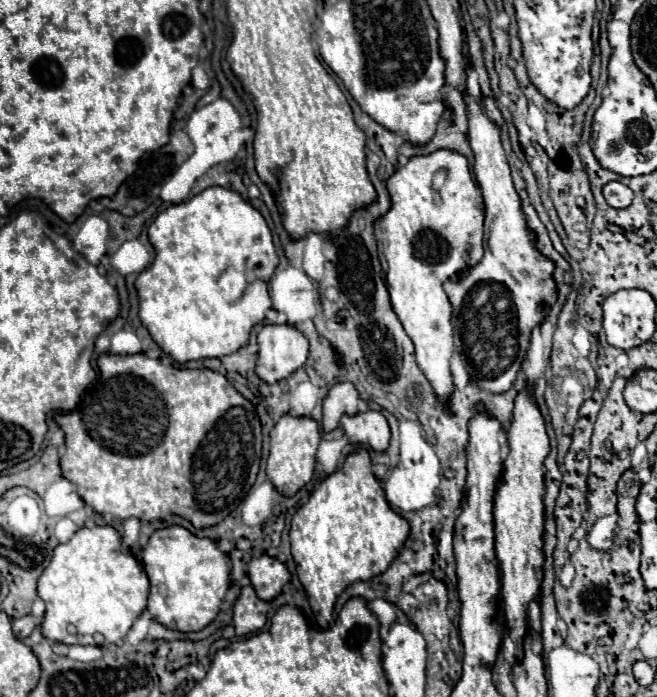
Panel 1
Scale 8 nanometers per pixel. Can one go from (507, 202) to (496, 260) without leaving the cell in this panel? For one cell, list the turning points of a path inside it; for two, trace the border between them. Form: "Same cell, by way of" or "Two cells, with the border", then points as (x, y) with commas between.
Same cell, by way of (512, 232)

